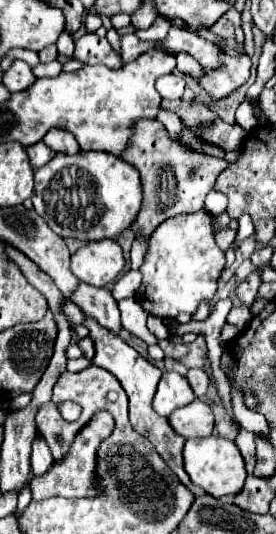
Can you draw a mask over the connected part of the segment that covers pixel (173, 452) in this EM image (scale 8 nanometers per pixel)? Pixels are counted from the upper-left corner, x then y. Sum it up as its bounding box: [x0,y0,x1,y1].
[83,316,205,496]

